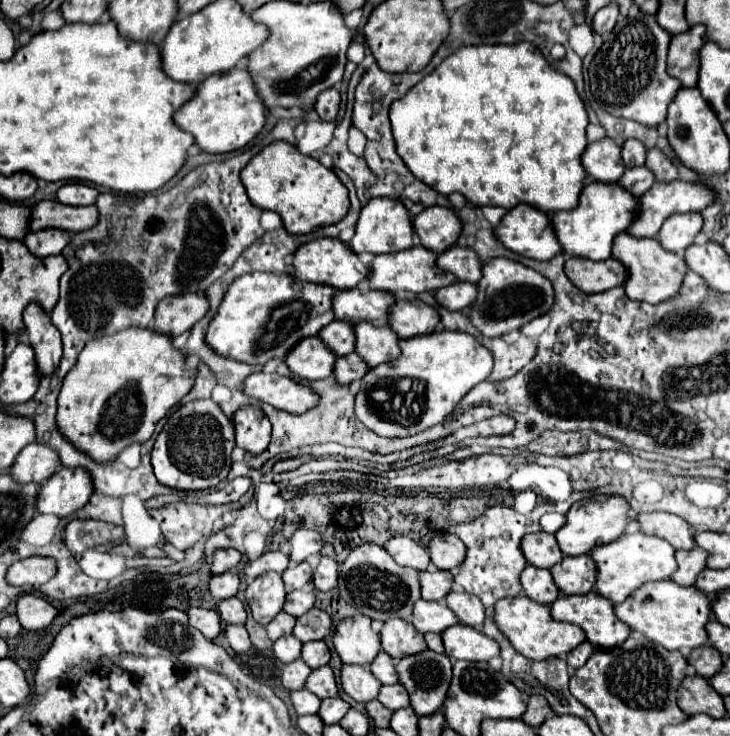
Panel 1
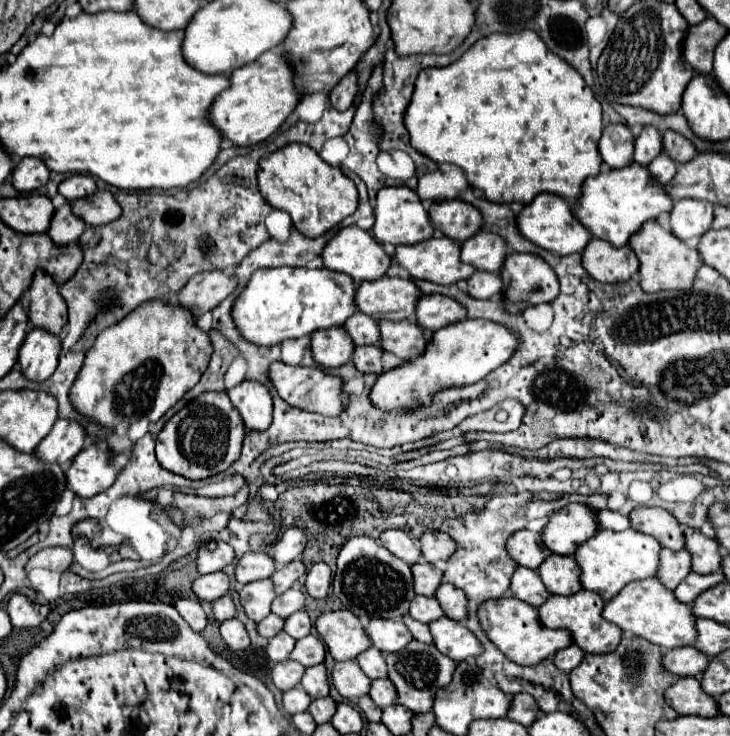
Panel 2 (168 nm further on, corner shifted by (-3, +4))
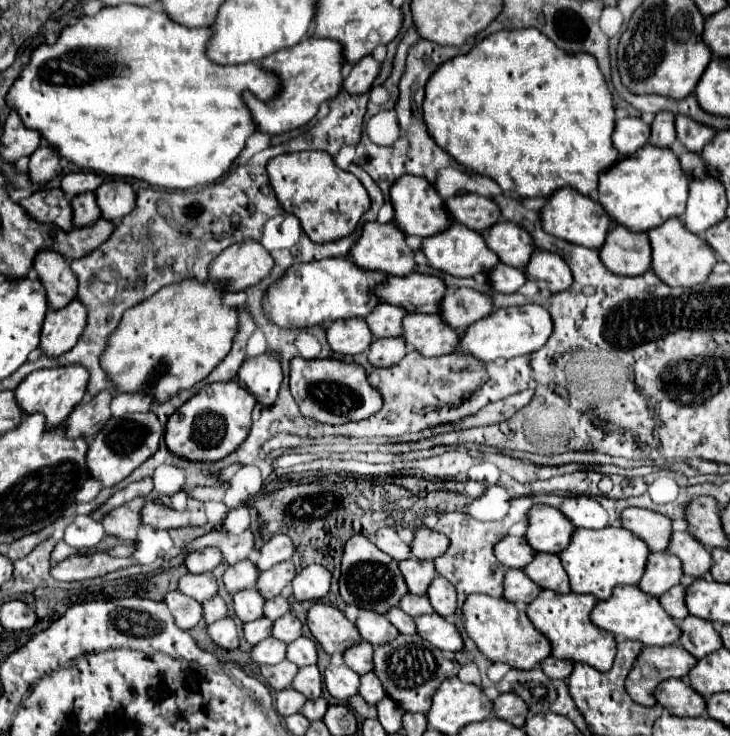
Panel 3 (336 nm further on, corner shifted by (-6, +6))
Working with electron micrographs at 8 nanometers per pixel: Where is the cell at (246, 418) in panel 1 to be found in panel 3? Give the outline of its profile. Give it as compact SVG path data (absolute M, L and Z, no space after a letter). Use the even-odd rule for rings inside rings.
M262 353L244 365L238 371L238 385L256 397L262 407L270 407L276 401L278 389L282 383L282 369L278 355Z

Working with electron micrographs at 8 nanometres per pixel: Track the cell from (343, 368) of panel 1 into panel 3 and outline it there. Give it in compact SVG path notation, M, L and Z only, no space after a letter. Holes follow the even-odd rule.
M402 337L376 339L368 349L368 361L374 367L390 367L406 355L406 343Z

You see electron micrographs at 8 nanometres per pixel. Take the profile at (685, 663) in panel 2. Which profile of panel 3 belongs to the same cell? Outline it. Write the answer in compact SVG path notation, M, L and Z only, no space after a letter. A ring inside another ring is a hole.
M680 645L644 647L626 679L626 689L636 703L650 707L656 703L654 691L658 683L672 677L686 677L696 661L698 659L688 655L688 651L684 651Z

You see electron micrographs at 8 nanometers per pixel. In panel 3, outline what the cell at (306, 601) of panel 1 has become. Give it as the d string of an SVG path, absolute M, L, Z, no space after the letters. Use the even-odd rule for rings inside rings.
M272 597L270 601L266 601L266 607L264 607L264 615L270 617L272 621L276 621L278 617L286 615L290 611L290 599L288 597Z

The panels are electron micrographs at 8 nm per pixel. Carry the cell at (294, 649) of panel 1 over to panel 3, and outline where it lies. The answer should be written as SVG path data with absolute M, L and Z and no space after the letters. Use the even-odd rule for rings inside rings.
M264 639L252 649L252 659L260 665L276 665L286 659L286 643L280 643L280 639Z

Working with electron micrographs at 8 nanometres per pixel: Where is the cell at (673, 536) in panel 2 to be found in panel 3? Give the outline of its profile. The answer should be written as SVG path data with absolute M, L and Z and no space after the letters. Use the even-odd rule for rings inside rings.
M628 507L622 511L622 527L648 543L650 551L666 551L672 539L672 521L644 507Z

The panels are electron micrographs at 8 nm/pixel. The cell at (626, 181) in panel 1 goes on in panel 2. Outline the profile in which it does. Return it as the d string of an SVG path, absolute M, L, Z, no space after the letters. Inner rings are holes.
M663 151L655 161L649 163L649 171L651 171L651 175L653 175L657 181L661 181L663 185L667 185L667 183L671 183L671 179L675 177L677 165L679 165L679 163L673 161L673 159Z

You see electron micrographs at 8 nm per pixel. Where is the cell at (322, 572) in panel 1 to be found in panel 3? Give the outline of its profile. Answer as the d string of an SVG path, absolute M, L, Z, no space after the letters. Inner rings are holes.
M308 565L304 567L292 581L292 595L298 601L320 601L330 591L332 573L324 565Z

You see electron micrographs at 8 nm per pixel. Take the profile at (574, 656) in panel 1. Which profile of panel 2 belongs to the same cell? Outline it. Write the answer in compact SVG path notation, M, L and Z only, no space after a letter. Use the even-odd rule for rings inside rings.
M569 645L567 649L561 649L561 651L555 653L553 663L555 663L555 667L561 669L563 673L569 673L571 669L575 669L575 667L581 663L581 659L583 659L581 649L577 649L575 645Z

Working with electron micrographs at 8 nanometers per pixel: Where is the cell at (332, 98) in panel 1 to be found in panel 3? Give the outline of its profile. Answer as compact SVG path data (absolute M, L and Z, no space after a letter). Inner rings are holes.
M366 55L364 59L360 59L358 63L352 65L350 75L344 77L344 81L342 81L342 89L348 91L350 95L368 93L378 71L380 71L380 63L376 63L372 59L372 55Z

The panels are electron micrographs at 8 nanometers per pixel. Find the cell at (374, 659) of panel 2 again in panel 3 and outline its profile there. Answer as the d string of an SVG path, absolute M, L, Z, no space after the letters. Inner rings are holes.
M362 641L360 645L344 651L344 663L354 671L364 669L364 671L356 671L358 675L364 675L364 673L372 671L372 655L374 655L374 647L370 643Z

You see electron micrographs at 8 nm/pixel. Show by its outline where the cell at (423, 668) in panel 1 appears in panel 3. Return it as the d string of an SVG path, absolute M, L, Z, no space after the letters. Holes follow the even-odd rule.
M398 635L392 643L374 649L374 673L382 681L386 693L410 713L428 713L432 695L444 679L456 677L460 665L448 659L438 647L420 639L420 635Z

